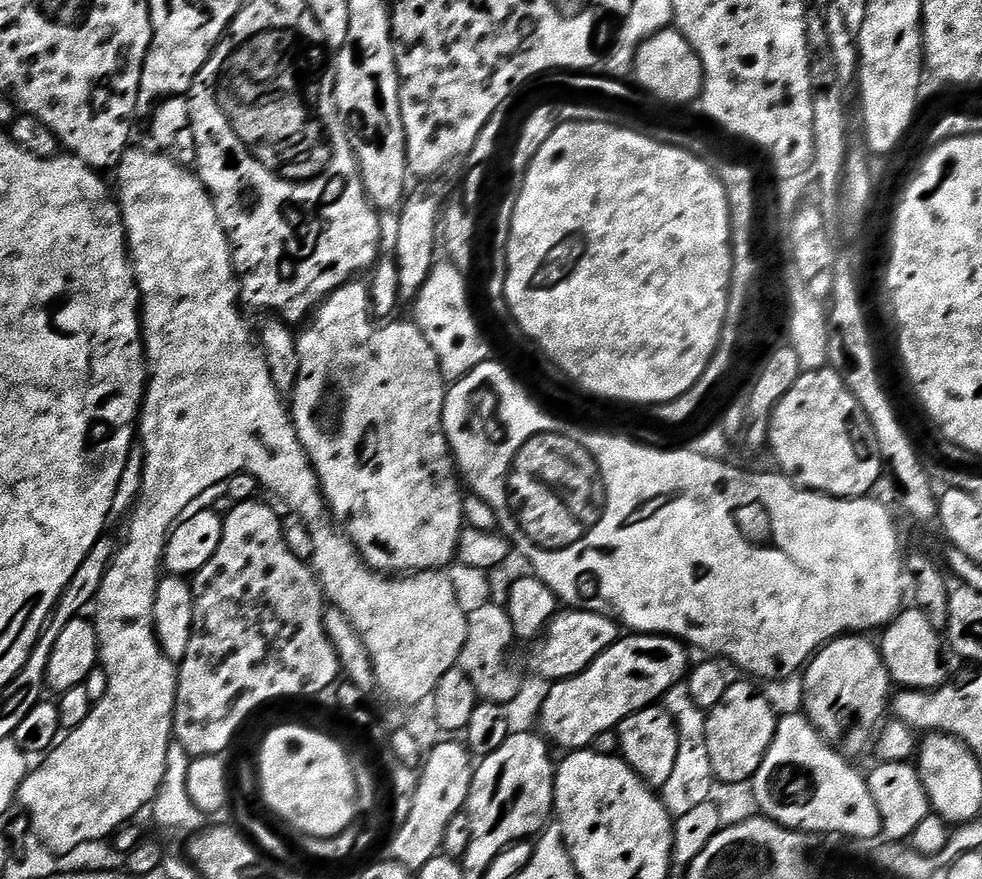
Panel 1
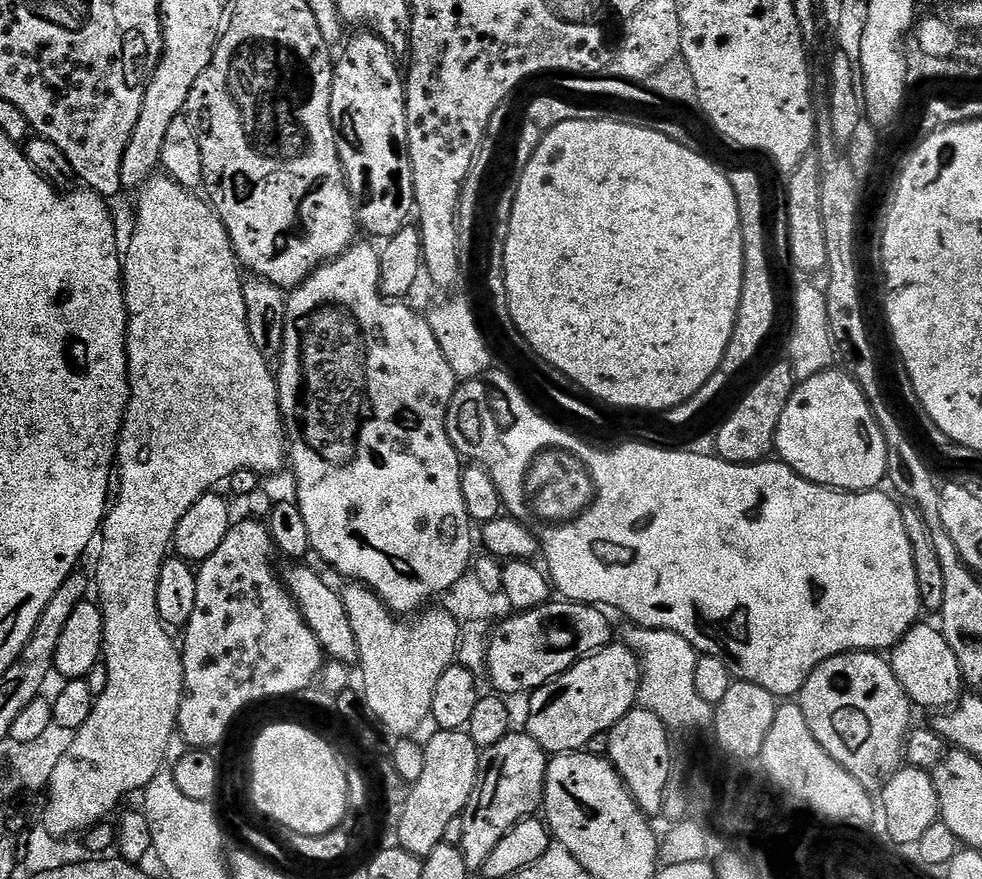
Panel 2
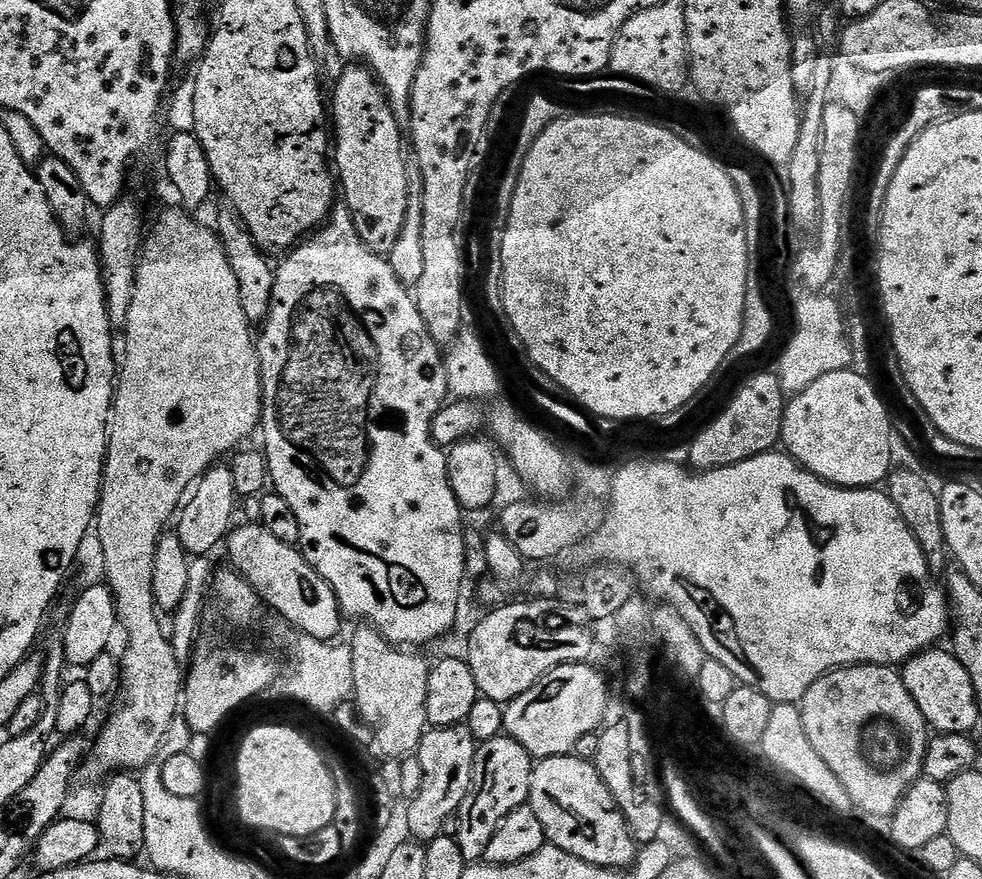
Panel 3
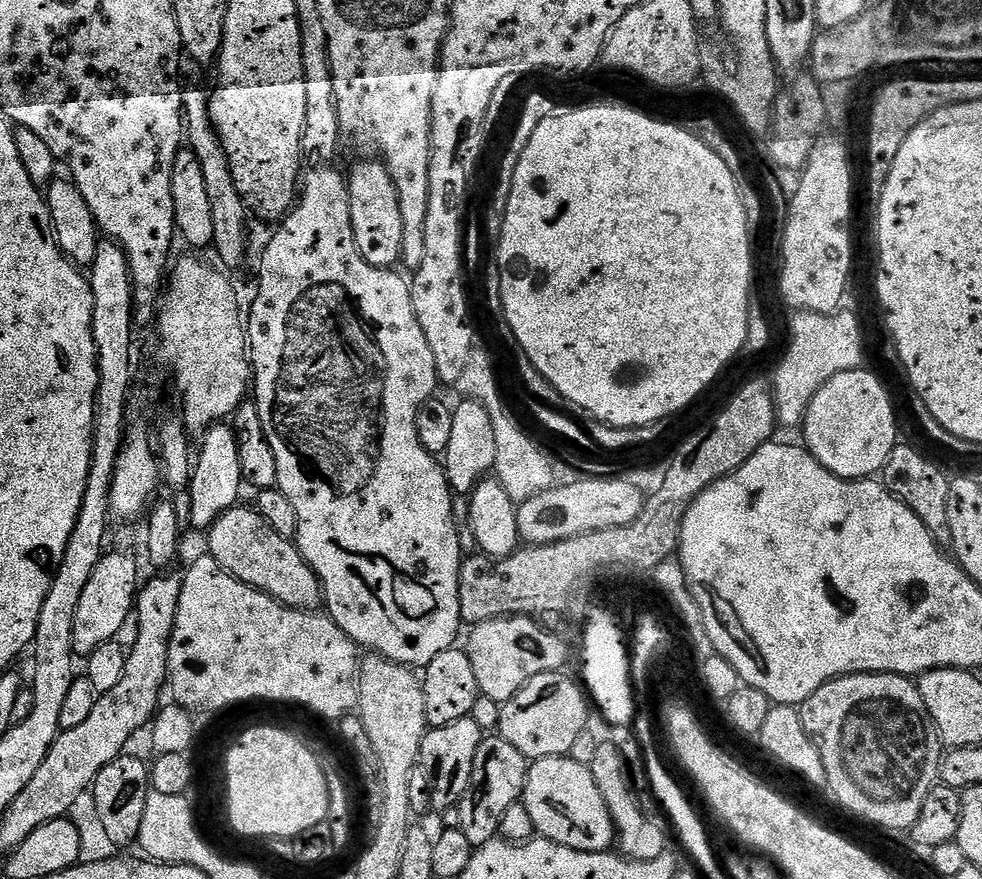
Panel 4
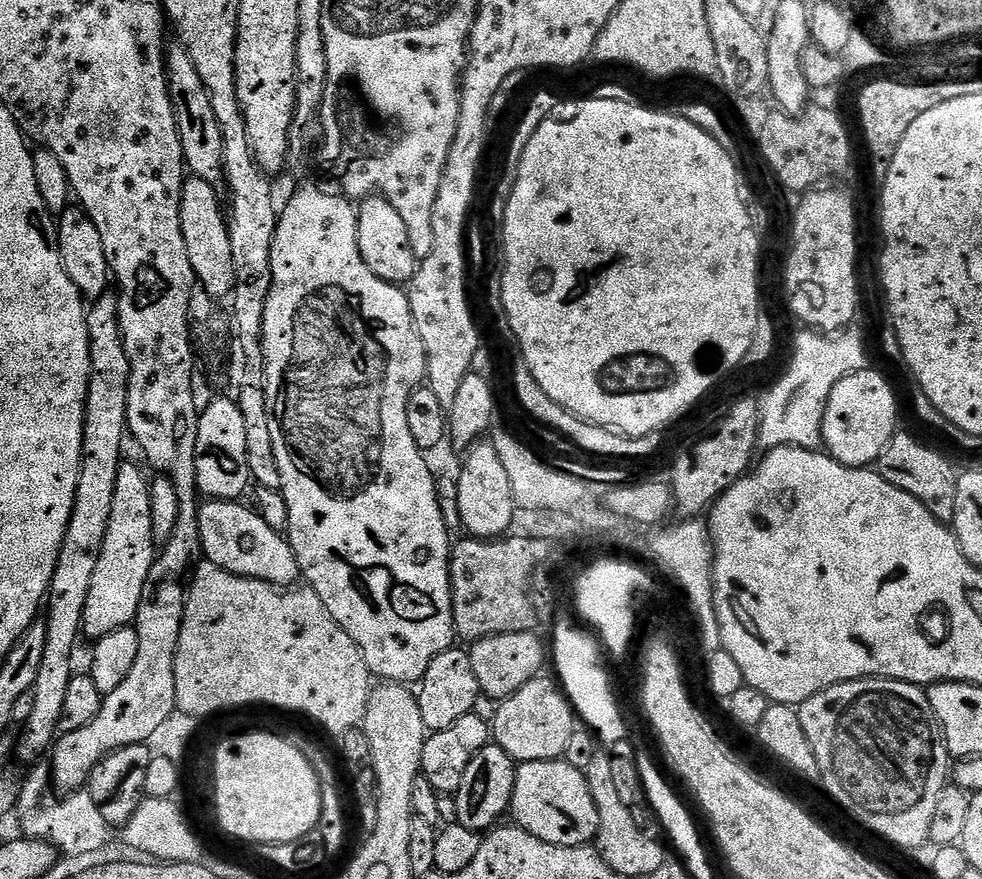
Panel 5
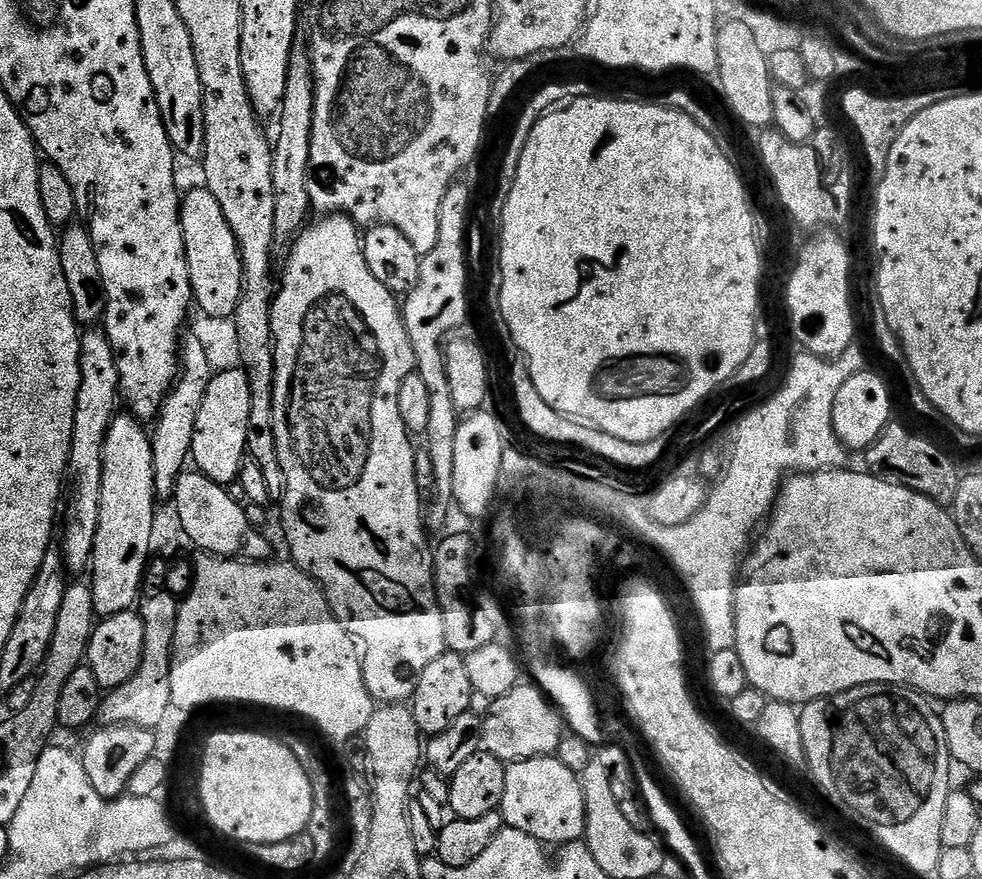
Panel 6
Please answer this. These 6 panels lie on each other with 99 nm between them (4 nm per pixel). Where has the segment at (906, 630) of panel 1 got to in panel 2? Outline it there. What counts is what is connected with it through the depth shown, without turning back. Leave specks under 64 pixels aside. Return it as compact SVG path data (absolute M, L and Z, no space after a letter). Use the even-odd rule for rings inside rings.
M916 623L896 643L890 652L890 663L902 690L906 690L909 700L917 709L948 710L960 699L965 687L964 678L960 675L960 663L954 650L950 650L950 642L946 642L941 629L936 626L931 628L924 623Z

